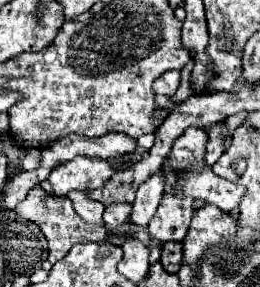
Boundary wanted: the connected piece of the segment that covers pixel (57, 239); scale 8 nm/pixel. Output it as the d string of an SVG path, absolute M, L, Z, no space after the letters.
M36 185L28 197L24 201L20 201L20 205L16 207L18 215L36 223L40 227L40 231L44 233L46 241L48 241L48 261L54 265L58 259L62 259L68 249L76 243L90 243L90 241L106 241L106 229L98 227L98 225L90 225L86 221L82 221L74 207L72 201L68 197L56 197L52 193L46 193L40 185Z

